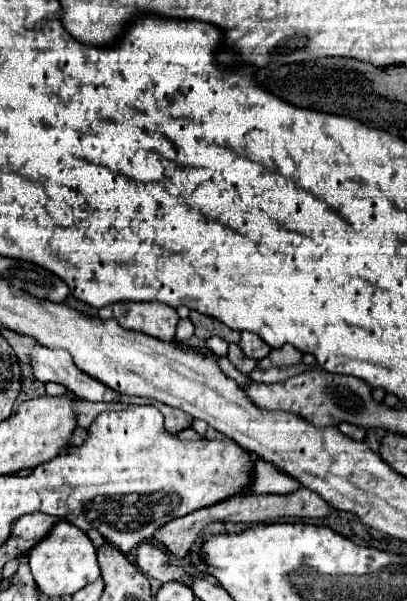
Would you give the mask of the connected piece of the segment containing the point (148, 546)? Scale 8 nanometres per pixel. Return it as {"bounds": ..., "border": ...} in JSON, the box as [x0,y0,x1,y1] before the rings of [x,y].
{"bounds":[137,542,187,582],"border":[[[143,542],[137,546],[137,566],[149,578],[157,578],[161,582],[183,582],[183,578],[187,578],[185,570],[179,564],[173,564],[169,552],[157,542]]]}

